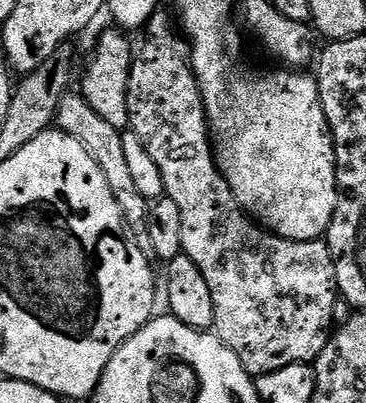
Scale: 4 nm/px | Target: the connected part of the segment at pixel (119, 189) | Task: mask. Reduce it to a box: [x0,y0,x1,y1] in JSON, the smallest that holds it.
[55,93,150,237]

